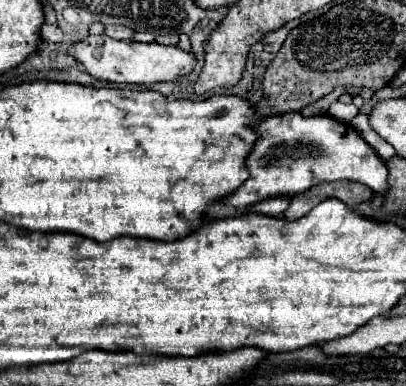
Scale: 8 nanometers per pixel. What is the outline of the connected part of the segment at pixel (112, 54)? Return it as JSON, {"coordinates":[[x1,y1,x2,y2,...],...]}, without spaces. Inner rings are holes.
{"coordinates":[[88,36,78,42,70,54,80,60,86,70,108,82,126,82,126,84,154,84,154,82,174,82,188,76,196,66,196,56,182,50,180,46,160,46,160,44,142,44,128,40,112,40,108,36]]}

